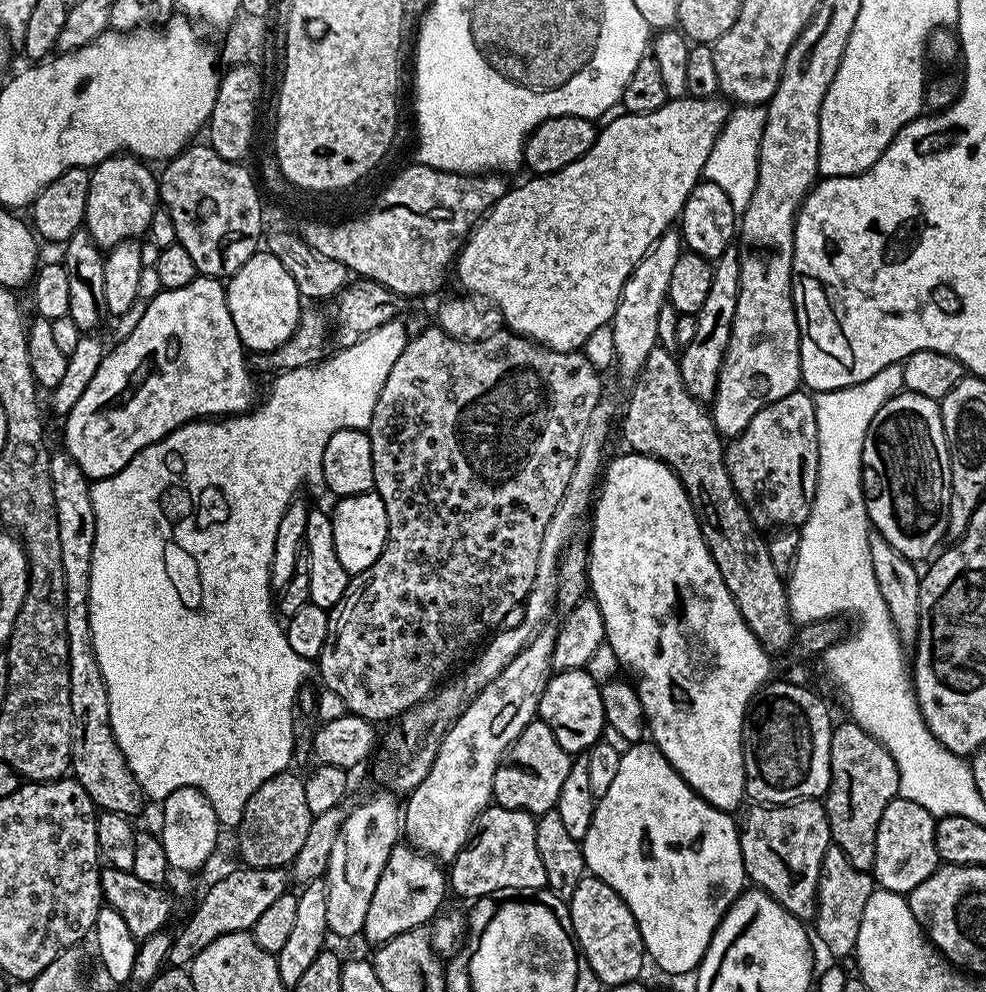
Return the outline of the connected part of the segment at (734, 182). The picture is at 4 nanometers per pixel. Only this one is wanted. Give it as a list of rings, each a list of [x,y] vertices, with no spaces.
[[[736,106],[728,113],[728,120],[724,123],[724,129],[718,134],[714,142],[714,150],[710,150],[710,158],[706,158],[703,179],[714,182],[730,197],[730,206],[738,214],[750,206],[756,175],[760,165],[760,143],[762,142],[762,130],[764,129],[765,109],[760,106]]]

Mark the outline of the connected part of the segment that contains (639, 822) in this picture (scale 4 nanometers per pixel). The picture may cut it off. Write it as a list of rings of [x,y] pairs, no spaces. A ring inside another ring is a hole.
[[[651,742],[633,744],[624,753],[620,754],[618,771],[614,782],[610,782],[610,790],[606,790],[604,796],[596,801],[594,818],[590,822],[590,830],[586,830],[586,838],[582,841],[584,849],[584,867],[591,875],[598,877],[606,885],[612,886],[621,896],[622,902],[630,908],[641,931],[642,942],[647,959],[652,960],[664,972],[672,976],[684,976],[695,973],[700,966],[700,960],[706,954],[706,950],[712,941],[712,935],[716,927],[720,925],[720,919],[726,914],[726,910],[740,897],[742,891],[742,861],[740,858],[740,830],[737,821],[729,813],[721,808],[716,808],[698,795],[698,793],[686,783],[674,770],[671,762],[663,756],[660,749]]]

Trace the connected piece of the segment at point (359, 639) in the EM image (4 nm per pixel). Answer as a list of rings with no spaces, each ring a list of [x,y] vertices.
[[[431,326],[418,337],[409,339],[402,354],[398,354],[398,362],[394,362],[390,374],[386,377],[382,394],[378,394],[372,421],[366,431],[374,458],[372,487],[382,498],[382,506],[386,506],[388,537],[374,566],[351,577],[348,592],[340,601],[338,611],[330,624],[328,647],[318,661],[320,676],[324,679],[323,687],[336,693],[341,699],[341,705],[349,713],[367,720],[395,721],[421,700],[427,700],[437,691],[438,685],[444,680],[443,676],[476,643],[479,645],[485,639],[484,632],[491,633],[499,629],[506,613],[513,606],[524,603],[531,587],[534,586],[543,531],[550,525],[554,512],[559,509],[563,495],[566,494],[570,476],[574,472],[575,463],[578,462],[590,414],[602,399],[601,373],[584,357],[583,351],[559,352],[544,344],[538,344],[527,336],[519,336],[514,331],[503,331],[493,330],[481,340],[455,340],[439,326]]]

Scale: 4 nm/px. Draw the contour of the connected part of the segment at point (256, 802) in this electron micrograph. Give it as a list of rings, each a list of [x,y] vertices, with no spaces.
[[[295,771],[271,773],[247,799],[238,835],[241,863],[250,868],[281,868],[291,865],[310,830],[312,811],[307,805],[303,777]]]

